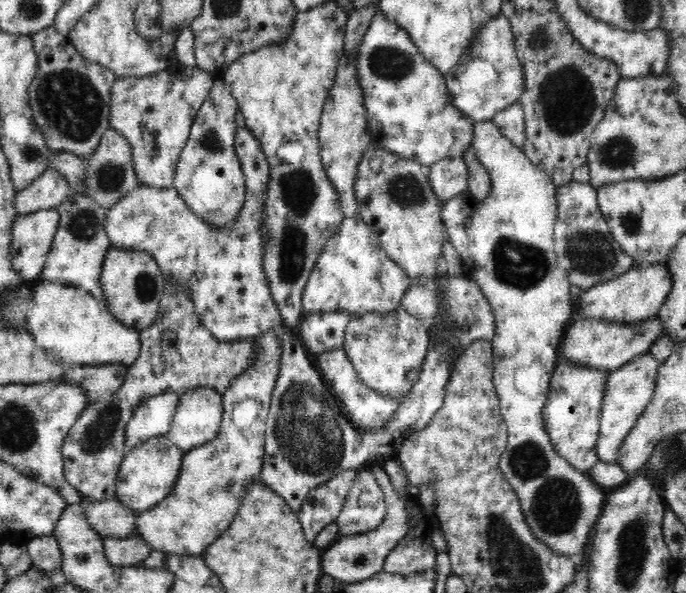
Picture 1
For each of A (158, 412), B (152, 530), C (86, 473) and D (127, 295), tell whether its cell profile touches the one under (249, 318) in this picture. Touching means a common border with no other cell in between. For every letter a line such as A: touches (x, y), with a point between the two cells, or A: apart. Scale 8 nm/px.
A: apart
B: touches (267, 331)
C: touches (200, 319)
D: touches (147, 253)

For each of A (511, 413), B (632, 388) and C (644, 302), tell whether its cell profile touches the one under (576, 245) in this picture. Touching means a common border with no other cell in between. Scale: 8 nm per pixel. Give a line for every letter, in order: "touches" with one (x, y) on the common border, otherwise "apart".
A: touches (554, 242)
B: apart
C: touches (609, 279)

